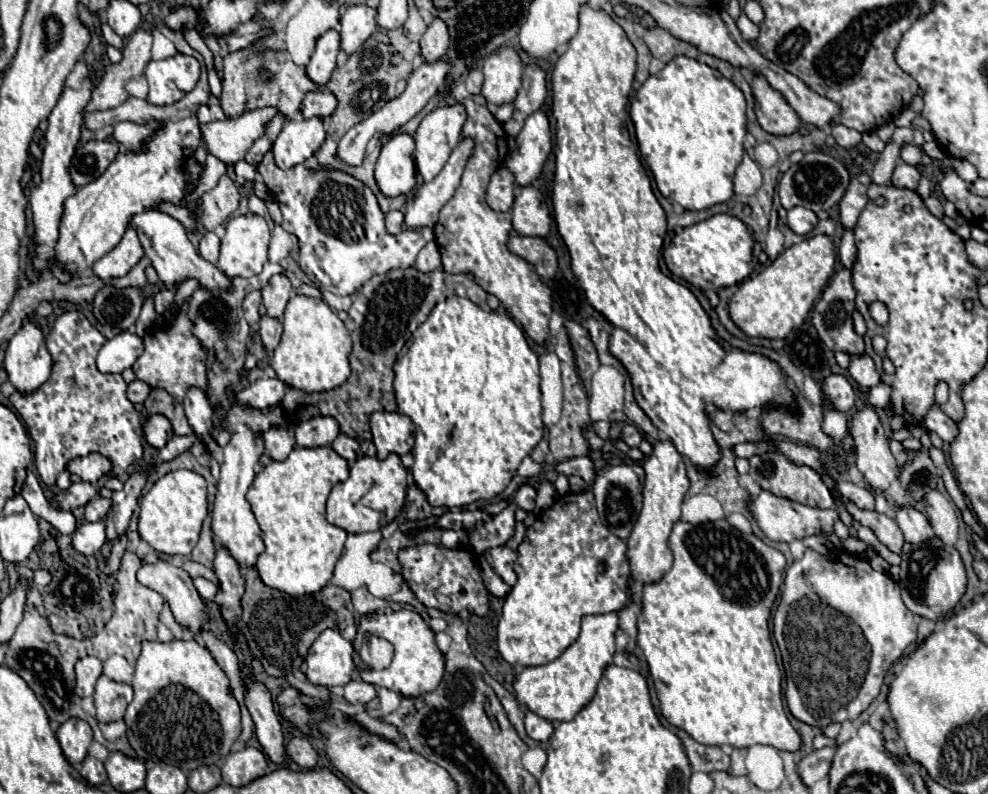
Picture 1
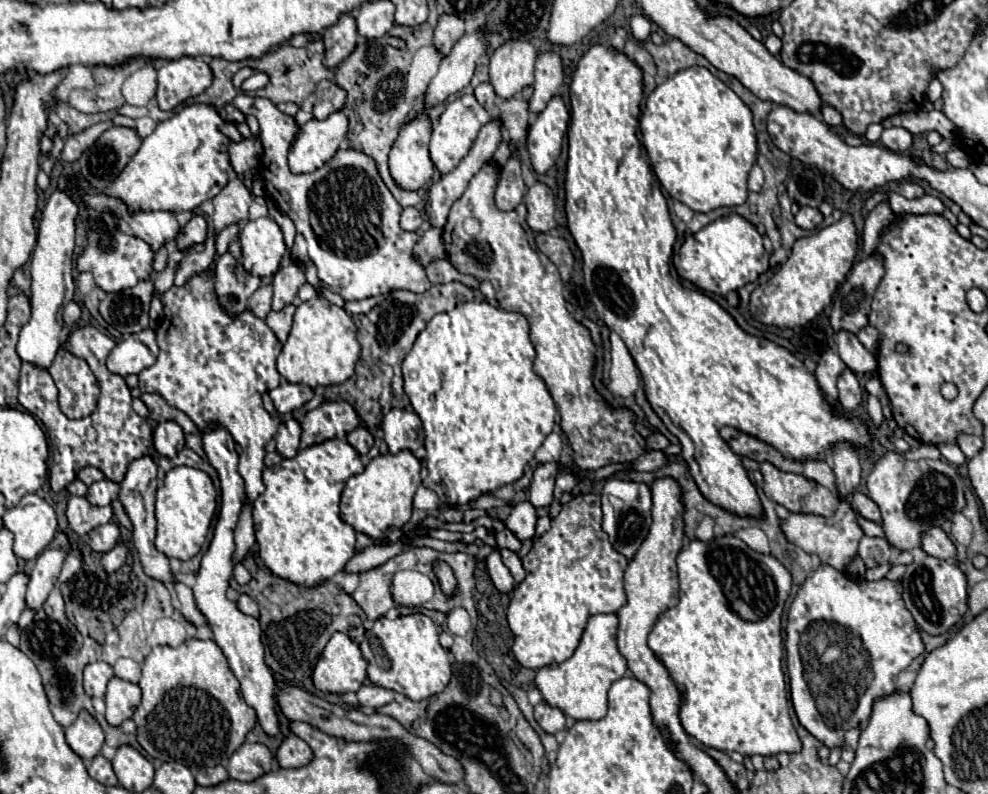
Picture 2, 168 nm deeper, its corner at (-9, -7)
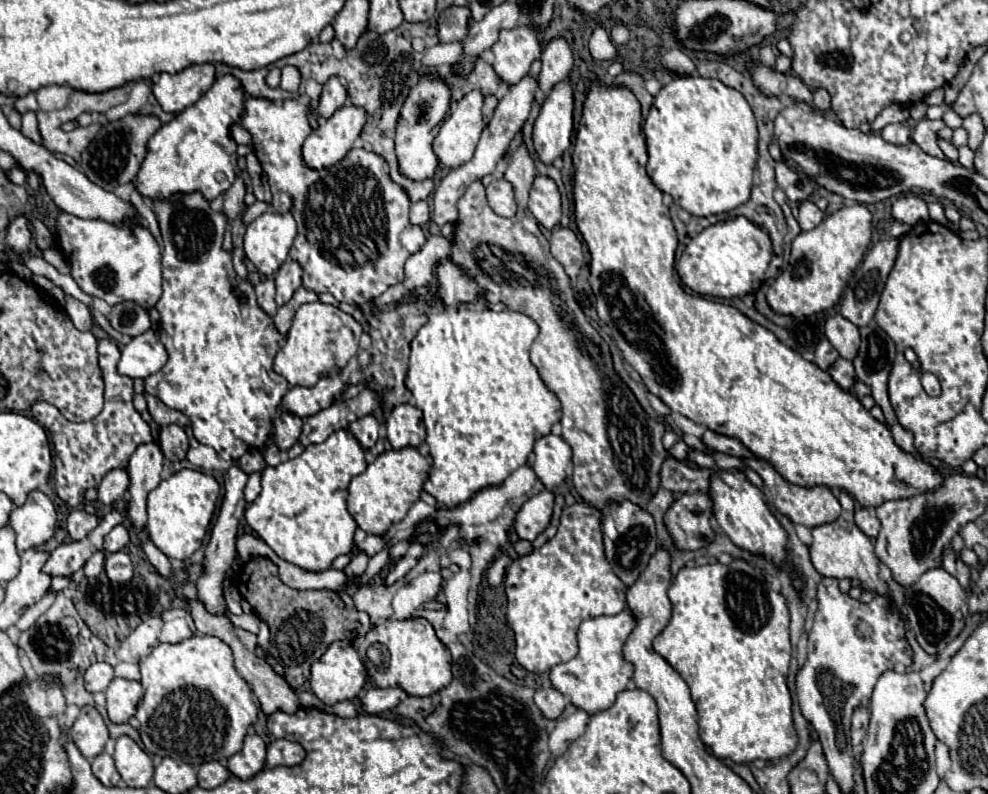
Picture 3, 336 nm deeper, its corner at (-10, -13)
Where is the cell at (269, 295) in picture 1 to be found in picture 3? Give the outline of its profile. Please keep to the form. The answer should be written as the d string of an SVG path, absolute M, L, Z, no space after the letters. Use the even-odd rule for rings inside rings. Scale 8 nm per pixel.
M288 258L276 272L276 304L286 304L292 294L302 286L302 266Z

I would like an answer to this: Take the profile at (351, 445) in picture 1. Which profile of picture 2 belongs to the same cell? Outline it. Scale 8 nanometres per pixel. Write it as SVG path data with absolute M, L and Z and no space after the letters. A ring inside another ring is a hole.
M359 426L359 428L355 428L353 432L347 434L347 442L349 442L361 456L365 456L365 454L369 452L369 448L373 446L373 436L369 434L369 430L367 430L365 426Z

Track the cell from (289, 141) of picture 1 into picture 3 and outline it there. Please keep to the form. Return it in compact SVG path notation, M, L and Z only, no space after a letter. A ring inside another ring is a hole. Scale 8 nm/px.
M342 106L326 122L322 122L304 142L304 162L314 168L330 168L340 162L366 124L366 110L362 106Z

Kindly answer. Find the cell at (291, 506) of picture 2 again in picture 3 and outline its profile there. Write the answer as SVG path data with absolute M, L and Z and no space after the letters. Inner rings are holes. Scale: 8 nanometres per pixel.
M348 428L336 430L322 444L306 446L304 452L294 460L286 460L286 462L280 462L278 466L264 468L262 492L252 504L248 504L246 522L280 558L304 570L312 570L312 572L326 570L330 568L336 556L348 554L354 546L354 530L358 528L358 524L346 510L346 496L348 496L350 480L356 474L362 474L364 470L366 470L364 450L354 438L354 434Z

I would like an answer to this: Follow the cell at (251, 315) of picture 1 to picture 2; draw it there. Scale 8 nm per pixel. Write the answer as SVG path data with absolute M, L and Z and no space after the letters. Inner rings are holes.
M263 284L249 300L249 310L257 316L257 318L267 318L267 314L271 312L271 296L273 296L273 286L271 284Z

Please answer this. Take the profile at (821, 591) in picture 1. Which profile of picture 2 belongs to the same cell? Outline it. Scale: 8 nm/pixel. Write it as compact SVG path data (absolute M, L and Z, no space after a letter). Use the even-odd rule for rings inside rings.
M821 564L799 588L791 608L789 608L789 618L787 618L787 640L785 640L785 648L787 648L787 668L789 668L789 684L791 684L791 702L795 708L795 714L801 722L801 726L811 732L819 742L823 742L825 746L833 748L833 746L841 746L843 744L843 736L847 730L861 726L869 720L871 712L873 712L873 704L877 698L885 698L889 694L895 692L895 682L901 670L905 670L919 654L925 652L921 634L919 634L919 626L913 620L911 612L905 608L903 598L901 598L901 582L893 582L893 580L877 580L877 582L869 582L869 580L857 580L853 576L849 576L847 572L839 572L829 564Z

